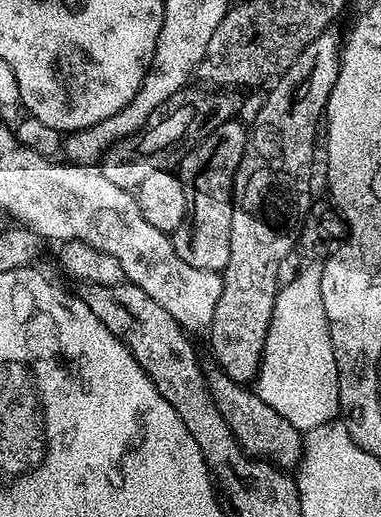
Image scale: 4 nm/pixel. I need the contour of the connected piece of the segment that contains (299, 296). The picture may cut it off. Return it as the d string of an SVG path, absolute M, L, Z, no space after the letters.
M316 259L303 264L295 279L279 288L265 339L265 353L254 381L255 392L264 403L303 431L326 425L341 412L339 368L321 292L322 266Z

